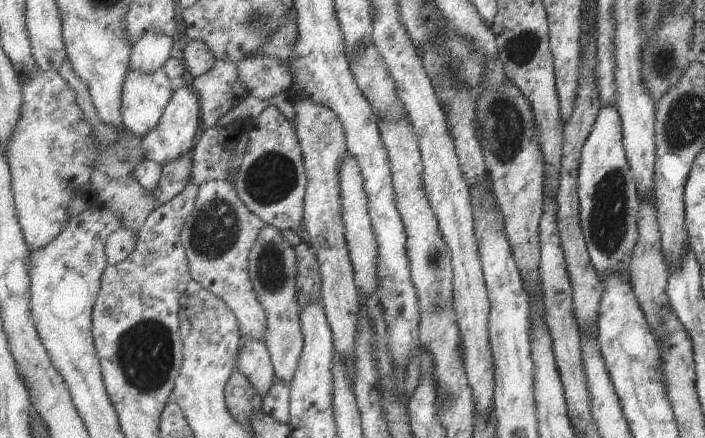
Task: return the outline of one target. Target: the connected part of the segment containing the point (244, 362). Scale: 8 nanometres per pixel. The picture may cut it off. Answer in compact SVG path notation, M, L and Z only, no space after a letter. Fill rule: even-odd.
M244 339L241 349L238 370L249 377L249 382L255 386L255 390L267 398L267 394L276 379L276 368L274 367L268 345L259 340Z

